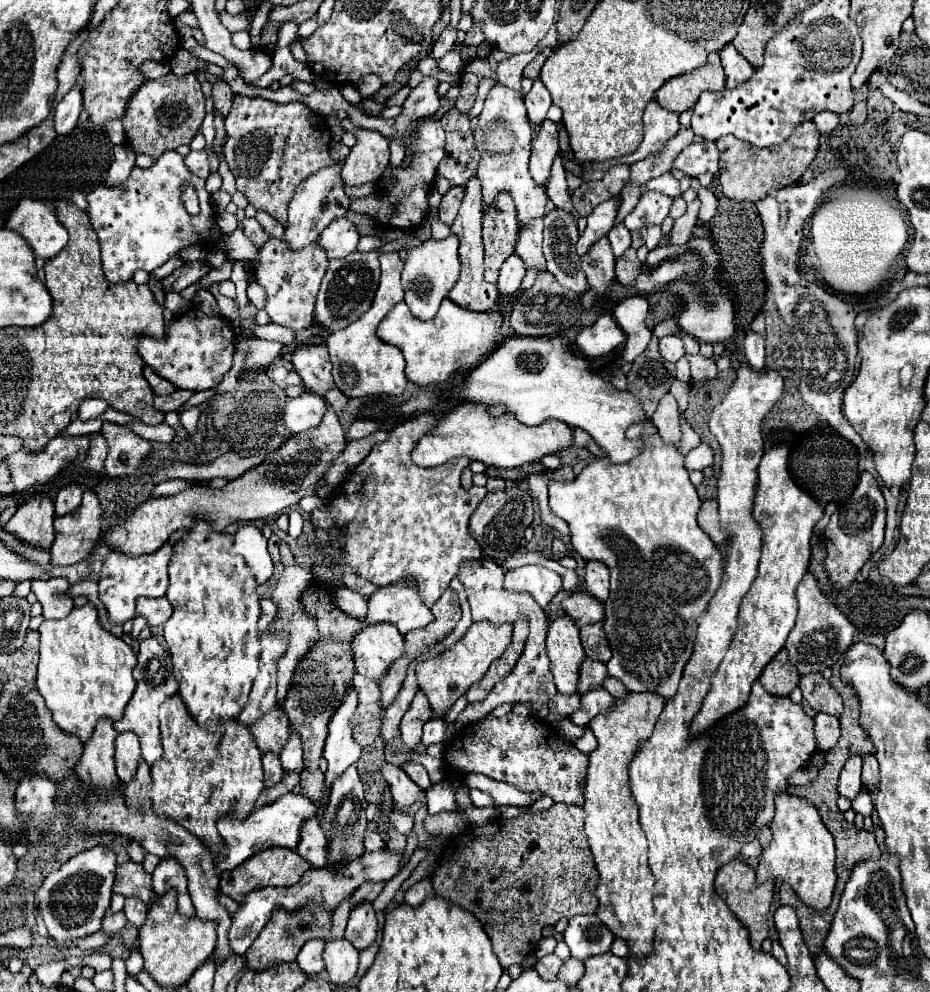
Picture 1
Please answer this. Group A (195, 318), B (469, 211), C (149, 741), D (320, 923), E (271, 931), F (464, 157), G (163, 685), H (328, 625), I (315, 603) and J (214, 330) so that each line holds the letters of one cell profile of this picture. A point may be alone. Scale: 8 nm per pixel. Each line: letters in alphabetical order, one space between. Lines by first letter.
A J
B
C G
D E
F
H I

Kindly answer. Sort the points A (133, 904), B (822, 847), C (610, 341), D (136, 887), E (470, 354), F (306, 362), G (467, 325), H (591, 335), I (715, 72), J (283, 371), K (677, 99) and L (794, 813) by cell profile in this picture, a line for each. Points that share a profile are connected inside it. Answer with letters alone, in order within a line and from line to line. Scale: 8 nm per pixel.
A
B L
C H
D
E G
F
I K
J

